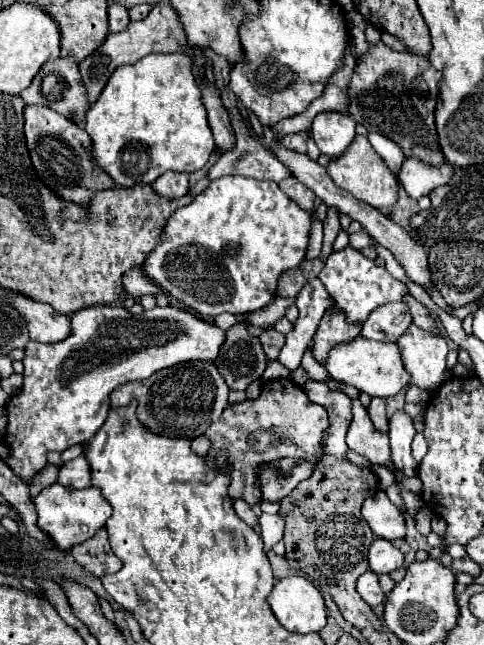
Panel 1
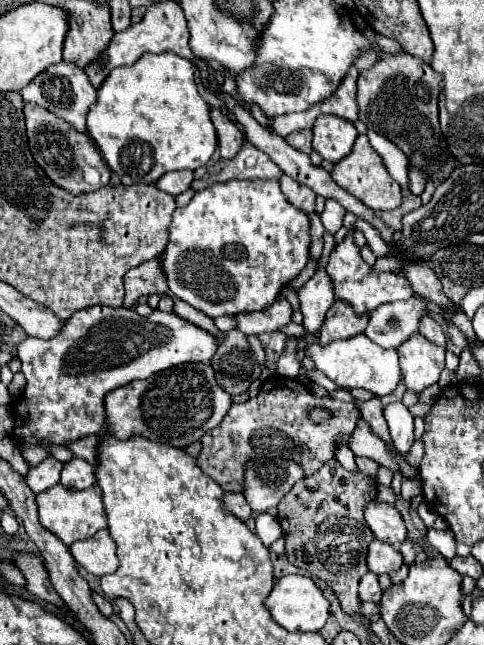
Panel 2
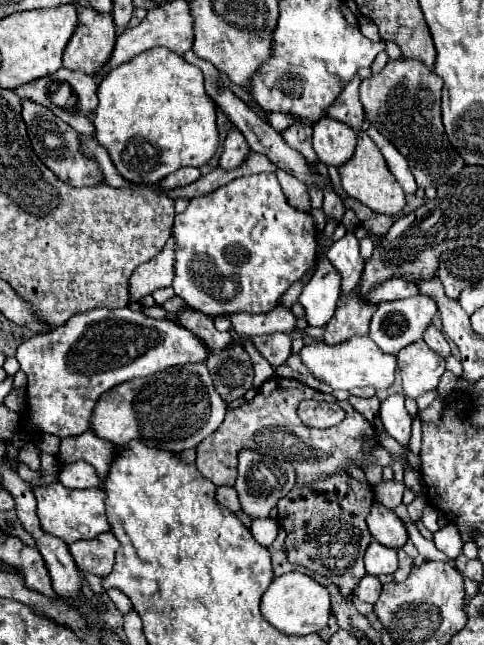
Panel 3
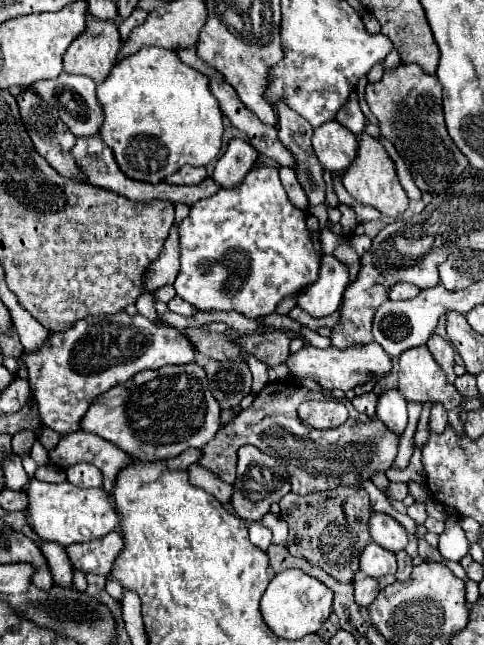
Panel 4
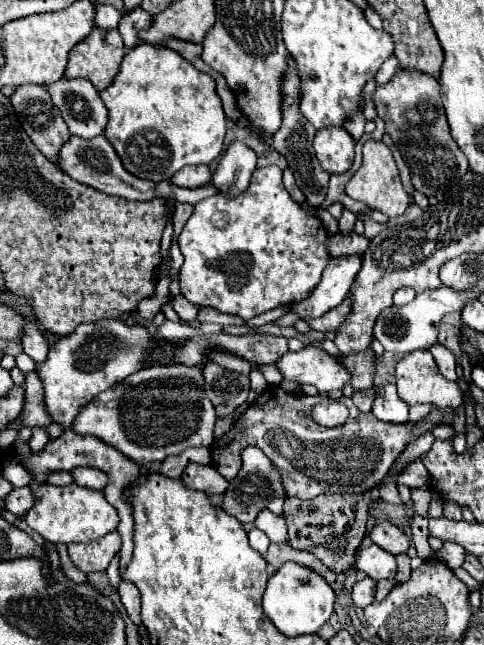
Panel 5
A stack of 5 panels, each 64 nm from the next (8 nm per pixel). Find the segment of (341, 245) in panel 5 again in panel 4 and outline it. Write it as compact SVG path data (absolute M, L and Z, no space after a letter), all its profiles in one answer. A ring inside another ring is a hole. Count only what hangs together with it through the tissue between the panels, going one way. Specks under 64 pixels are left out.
M324 228L324 230L320 232L322 254L332 254L332 248L334 248L334 246L338 246L338 244L340 244L344 238L346 238L346 236L334 236L334 232L332 232L332 230ZM366 234L364 236L350 236L352 238L352 248L360 254L360 256L364 256L364 252L368 252L370 250L370 244L372 244L372 238L368 238Z

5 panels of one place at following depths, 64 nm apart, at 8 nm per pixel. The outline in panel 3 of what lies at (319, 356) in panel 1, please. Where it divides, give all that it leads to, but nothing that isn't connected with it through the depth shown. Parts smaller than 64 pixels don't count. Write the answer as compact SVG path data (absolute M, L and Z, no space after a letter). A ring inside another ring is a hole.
M358 292L342 294L334 316L324 328L324 342L340 344L352 336L366 336L374 308L376 304L362 302L362 296L358 296Z

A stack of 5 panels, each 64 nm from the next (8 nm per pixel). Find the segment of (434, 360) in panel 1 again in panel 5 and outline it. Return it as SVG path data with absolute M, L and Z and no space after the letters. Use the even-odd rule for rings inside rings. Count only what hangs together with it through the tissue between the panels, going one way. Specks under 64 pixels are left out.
M414 350L406 354L398 366L396 366L396 386L398 386L398 396L408 404L434 404L436 408L458 408L464 404L464 394L456 386L456 382L446 380L440 372L438 366L434 364L434 358L430 356L428 350Z

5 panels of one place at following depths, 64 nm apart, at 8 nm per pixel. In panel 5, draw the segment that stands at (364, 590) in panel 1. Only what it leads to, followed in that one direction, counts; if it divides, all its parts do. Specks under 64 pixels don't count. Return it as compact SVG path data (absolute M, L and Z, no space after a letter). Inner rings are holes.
M364 578L360 582L354 584L352 588L352 598L354 598L354 604L358 608L366 608L368 604L374 602L374 594L376 594L376 582L372 578Z

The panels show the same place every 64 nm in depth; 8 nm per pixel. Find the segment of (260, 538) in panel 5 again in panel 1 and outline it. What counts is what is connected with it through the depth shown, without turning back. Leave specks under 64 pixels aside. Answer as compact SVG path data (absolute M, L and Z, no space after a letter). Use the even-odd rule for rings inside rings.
M262 514L260 516L260 534L262 534L262 540L266 544L266 550L270 550L274 544L278 544L282 540L284 520L278 514L276 516Z

